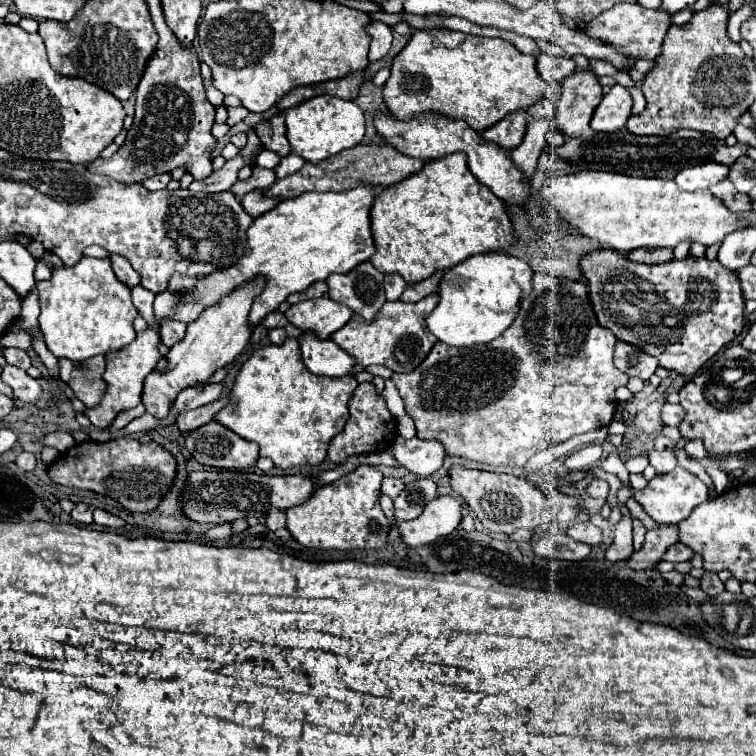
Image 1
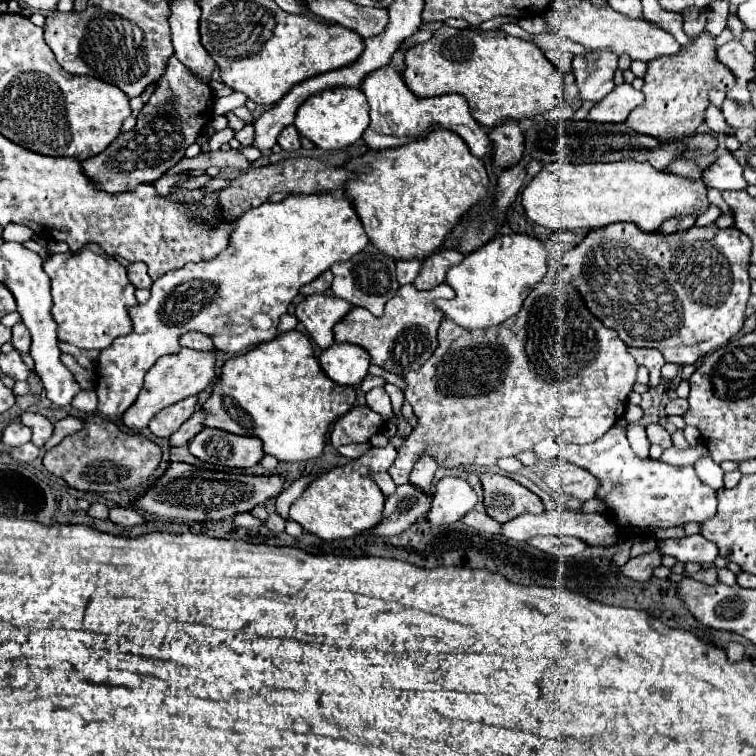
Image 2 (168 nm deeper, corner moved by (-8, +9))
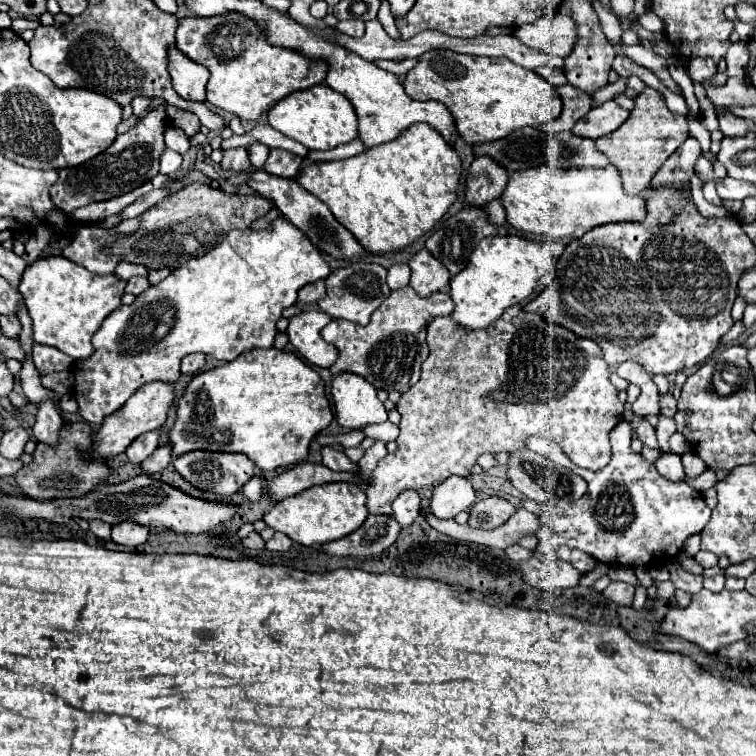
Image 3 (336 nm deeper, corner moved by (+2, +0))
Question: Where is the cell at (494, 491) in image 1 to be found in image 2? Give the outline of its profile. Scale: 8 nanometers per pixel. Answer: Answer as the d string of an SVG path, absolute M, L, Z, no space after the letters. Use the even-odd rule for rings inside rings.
M478 472L478 478L484 488L486 512L494 520L504 524L506 520L514 520L514 516L520 516L522 512L544 512L544 502L516 480L494 472Z

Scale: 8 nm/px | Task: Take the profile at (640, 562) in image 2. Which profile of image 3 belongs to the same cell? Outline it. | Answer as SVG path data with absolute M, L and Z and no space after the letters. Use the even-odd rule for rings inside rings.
M614 581L614 583L610 583L610 585L602 591L602 595L604 595L608 601L616 603L616 605L630 607L630 605L632 605L632 599L634 599L634 587L628 585L628 583L622 583L622 581Z

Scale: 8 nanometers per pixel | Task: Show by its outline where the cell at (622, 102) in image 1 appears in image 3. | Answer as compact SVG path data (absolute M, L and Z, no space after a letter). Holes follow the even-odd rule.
M606 101L598 107L592 107L572 129L572 133L580 135L580 137L588 137L588 139L598 139L602 135L608 135L612 131L616 131L626 119L628 119L628 111L618 107L616 101Z

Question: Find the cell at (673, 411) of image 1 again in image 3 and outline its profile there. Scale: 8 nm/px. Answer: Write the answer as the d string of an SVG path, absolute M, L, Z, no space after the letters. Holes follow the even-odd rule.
M664 393L660 395L660 415L666 415L666 417L674 417L676 413L676 399L672 393Z

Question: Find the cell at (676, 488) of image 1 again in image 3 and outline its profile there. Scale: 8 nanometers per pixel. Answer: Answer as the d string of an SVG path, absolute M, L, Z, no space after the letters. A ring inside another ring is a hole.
M622 421L610 433L612 461L600 471L588 471L574 465L554 441L540 435L526 439L526 448L523 449L530 449L556 465L572 469L588 483L584 497L574 503L558 503L554 507L546 507L544 503L540 505L540 529L536 533L538 547L528 561L518 563L522 579L528 585L548 593L578 585L578 571L574 567L566 567L566 561L556 555L556 549L562 545L580 549L608 565L648 569L672 561L682 551L684 541L690 535L702 533L712 513L704 503L704 497L684 481L674 483L664 479L656 471L654 463L648 463L640 453L630 449L630 441L632 425Z

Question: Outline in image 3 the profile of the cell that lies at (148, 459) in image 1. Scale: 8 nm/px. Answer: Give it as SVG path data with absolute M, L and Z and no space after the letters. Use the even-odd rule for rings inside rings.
M70 423L64 425L60 431L60 445L48 447L38 443L36 451L32 453L32 463L24 465L14 477L16 485L22 491L22 495L38 501L48 501L56 497L80 497L96 489L106 479L106 465L100 461L88 461L78 457L80 451L88 449L92 445L92 433L88 423Z

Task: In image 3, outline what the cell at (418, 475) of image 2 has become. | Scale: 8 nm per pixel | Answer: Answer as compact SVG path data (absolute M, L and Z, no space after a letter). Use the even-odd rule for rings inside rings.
M404 491L392 503L392 517L402 525L408 527L420 515L420 497L416 491Z

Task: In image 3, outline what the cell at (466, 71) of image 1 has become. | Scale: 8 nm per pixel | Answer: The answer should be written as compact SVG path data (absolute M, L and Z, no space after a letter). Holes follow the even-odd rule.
M434 49L424 53L418 65L408 71L404 79L404 89L412 99L420 99L420 101L434 99L446 105L454 117L458 135L470 145L502 139L520 127L544 125L548 121L554 121L562 113L562 99L558 91L542 75L512 63L506 57L494 57L492 61L490 57L474 57L474 55L462 55L446 49Z

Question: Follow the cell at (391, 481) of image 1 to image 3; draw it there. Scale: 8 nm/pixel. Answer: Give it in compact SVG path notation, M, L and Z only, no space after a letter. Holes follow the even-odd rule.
M520 305L504 311L504 317L492 329L460 329L450 315L436 317L428 325L430 355L422 365L422 377L398 401L396 409L402 415L398 451L386 455L376 471L370 473L370 483L364 487L368 495L366 509L370 515L390 515L392 501L408 489L434 487L450 475L470 475L470 467L482 453L514 451L524 447L526 437L540 435L556 445L580 467L598 471L612 457L608 433L624 419L624 405L618 399L618 389L610 383L608 365L602 359L600 347L592 339L582 339L564 327L548 325L540 313L528 313Z

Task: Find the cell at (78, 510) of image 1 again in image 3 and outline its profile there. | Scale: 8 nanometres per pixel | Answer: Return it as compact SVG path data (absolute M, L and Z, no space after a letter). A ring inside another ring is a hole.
M100 519L90 521L90 531L92 531L92 533L98 537L98 539L110 541L110 529L112 529L112 525L108 525L108 523L100 521Z

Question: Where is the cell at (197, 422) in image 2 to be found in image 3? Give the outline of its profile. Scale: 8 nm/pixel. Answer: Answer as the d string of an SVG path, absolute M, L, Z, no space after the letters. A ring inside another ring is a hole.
M162 445L156 449L156 453L152 453L146 461L140 463L140 469L144 475L154 475L162 469L166 469L166 465L172 461L172 455L170 455L170 447L168 445Z

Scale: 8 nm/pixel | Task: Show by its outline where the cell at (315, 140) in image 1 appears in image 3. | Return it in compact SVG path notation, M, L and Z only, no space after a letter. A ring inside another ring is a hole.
M314 85L304 91L290 93L282 101L278 101L270 111L268 111L268 123L278 129L280 133L292 137L294 141L306 145L308 149L316 151L326 151L334 149L338 145L350 143L358 137L358 119L354 113L352 103L342 95L336 93L334 89L322 85Z

